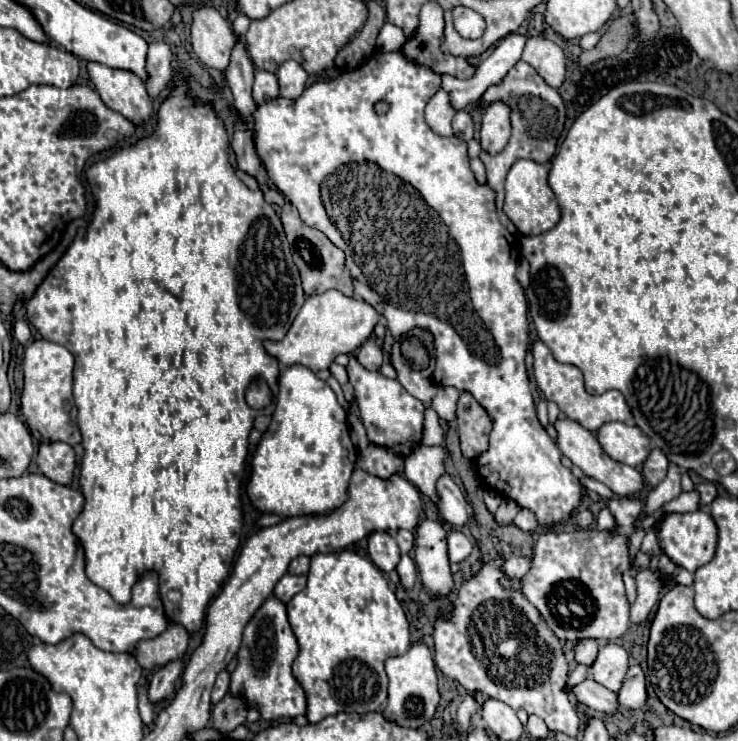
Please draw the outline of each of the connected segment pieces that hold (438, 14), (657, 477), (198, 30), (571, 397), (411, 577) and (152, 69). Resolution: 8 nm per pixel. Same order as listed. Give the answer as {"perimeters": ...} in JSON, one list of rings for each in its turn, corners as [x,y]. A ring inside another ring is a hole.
{"perimeters":[[[[425,3],[419,13],[419,25],[415,33],[403,43],[401,53],[423,67],[433,69],[435,73],[453,75],[459,79],[469,79],[475,75],[477,67],[471,65],[465,57],[443,55],[439,49],[439,32],[445,27],[443,9],[437,3]]],[[[653,449],[651,455],[647,457],[647,461],[643,463],[643,479],[649,487],[657,487],[665,475],[667,475],[667,467],[669,467],[669,459],[661,449]]],[[[201,7],[193,13],[191,45],[203,65],[225,71],[237,37],[217,9]]],[[[535,341],[535,345],[533,345],[533,359],[535,359],[533,361],[533,375],[535,375],[535,381],[537,381],[539,389],[543,391],[545,399],[555,401],[559,405],[559,409],[569,419],[579,421],[591,433],[595,433],[603,423],[609,423],[609,421],[631,421],[631,411],[629,411],[629,407],[625,409],[625,397],[623,397],[621,391],[615,391],[615,389],[605,391],[600,397],[589,395],[583,387],[581,371],[575,365],[563,365],[559,361],[555,361],[549,347],[541,341]]],[[[403,555],[399,565],[397,565],[397,573],[401,577],[401,587],[403,589],[411,589],[415,579],[417,579],[417,567],[413,563],[413,559],[409,555]]],[[[163,41],[151,43],[149,45],[149,53],[147,53],[147,93],[151,99],[155,99],[171,81],[173,75],[173,53],[171,47]]]]}

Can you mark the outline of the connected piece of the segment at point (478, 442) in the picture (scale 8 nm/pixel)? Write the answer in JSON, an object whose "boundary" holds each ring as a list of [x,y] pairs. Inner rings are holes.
{"boundary":[[[463,393],[457,403],[457,431],[461,439],[463,457],[473,459],[487,449],[487,435],[491,431],[491,419],[471,393]]]}

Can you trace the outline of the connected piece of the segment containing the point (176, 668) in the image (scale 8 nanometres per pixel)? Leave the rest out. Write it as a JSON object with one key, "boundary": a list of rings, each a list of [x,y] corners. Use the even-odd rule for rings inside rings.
{"boundary":[[[175,659],[169,661],[167,665],[163,665],[151,679],[151,687],[149,687],[149,699],[151,701],[161,701],[173,695],[175,691],[175,681],[179,679],[181,671],[183,671],[185,661],[183,659]]]}

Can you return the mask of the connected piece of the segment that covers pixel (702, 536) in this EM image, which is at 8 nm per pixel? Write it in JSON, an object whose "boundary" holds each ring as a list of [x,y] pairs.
{"boundary":[[[699,509],[695,513],[673,513],[659,523],[659,545],[663,553],[679,567],[687,571],[697,571],[703,563],[709,563],[715,555],[717,547],[717,527],[707,509]]]}

